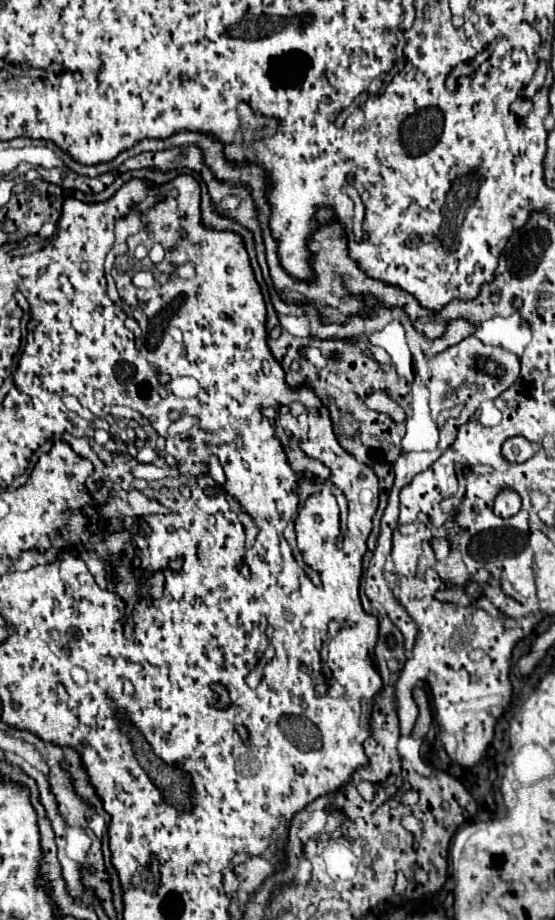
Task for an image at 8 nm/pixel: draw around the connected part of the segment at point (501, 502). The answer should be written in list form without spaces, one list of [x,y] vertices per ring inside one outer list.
[[[496,495],[494,499],[494,515],[512,517],[520,511],[520,495]]]

